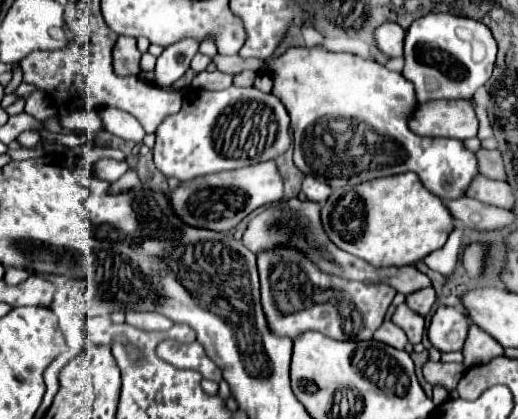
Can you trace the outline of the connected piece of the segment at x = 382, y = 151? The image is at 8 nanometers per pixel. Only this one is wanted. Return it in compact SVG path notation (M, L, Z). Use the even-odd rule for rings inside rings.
M313 46L313 48L287 48L287 50L285 50L285 52L283 52L283 54L279 56L279 58L271 58L271 60L265 60L265 66L267 66L267 68L265 68L263 72L265 72L265 74L269 74L269 76L271 76L271 80L273 80L273 90L271 90L271 92L273 92L273 94L275 94L275 96L277 96L277 98L279 98L279 100L283 102L283 106L287 108L287 112L289 112L289 116L291 116L291 128L293 128L293 134L295 134L295 156L293 156L293 158L295 158L295 166L297 166L297 168L299 168L299 170L301 170L303 174L315 176L315 178L319 178L319 180L323 180L323 182L327 182L327 184L329 184L331 188L343 188L343 186L347 186L347 184L361 184L361 182L365 182L365 180L373 180L373 178L381 178L381 176L393 176L393 174L403 174L403 172L415 172L415 174L419 176L419 180L423 182L423 186L427 186L427 190L429 190L429 192L433 192L433 194L435 194L435 196L439 196L439 198L459 198L459 196L463 196L463 194L465 194L465 190L467 190L467 186L469 186L469 182L471 182L471 180L473 180L473 178L475 178L475 176L479 174L479 172L477 172L477 160L475 160L475 154L473 154L473 152L469 152L469 150L465 150L465 146L463 146L463 142L461 142L461 140L453 140L453 138L441 138L441 140L437 140L437 138L425 138L425 136L417 136L417 134L413 134L413 132L411 132L411 130L407 128L407 116L409 116L409 112L413 112L413 110L415 110L417 98L415 98L415 90L413 90L413 84L411 84L411 82L407 82L407 80L405 80L405 78L403 78L403 76L399 74L399 72L391 72L391 70L387 70L385 66L377 64L375 60L365 60L365 58L361 58L361 56L355 56L355 54L347 54L347 52L335 54L335 52L329 52L329 50L325 50L323 46ZM329 120L349 120L349 122L365 124L367 128L371 128L371 134L377 134L377 136L379 136L379 140L375 140L375 142L371 142L371 144L365 144L365 146L369 146L369 148L365 148L365 152L367 152L367 162L365 162L363 158L357 158L357 156L355 156L355 146L351 146L351 148L353 148L353 150L351 150L353 154L351 154L351 152L347 154L347 148L345 148L345 152L333 152L331 140L329 140L329 138L325 136L327 132L323 132L323 128L325 128L325 126L329 126Z

